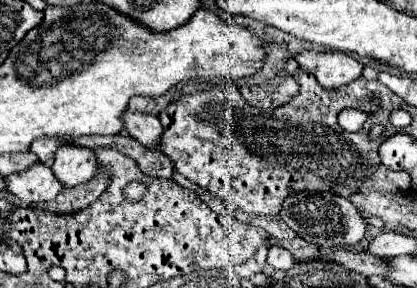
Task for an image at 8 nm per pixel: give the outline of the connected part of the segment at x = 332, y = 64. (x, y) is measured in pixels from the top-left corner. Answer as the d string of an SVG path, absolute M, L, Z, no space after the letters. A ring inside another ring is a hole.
M301 51L297 63L315 75L323 89L339 89L361 77L363 65L345 53L317 53Z

